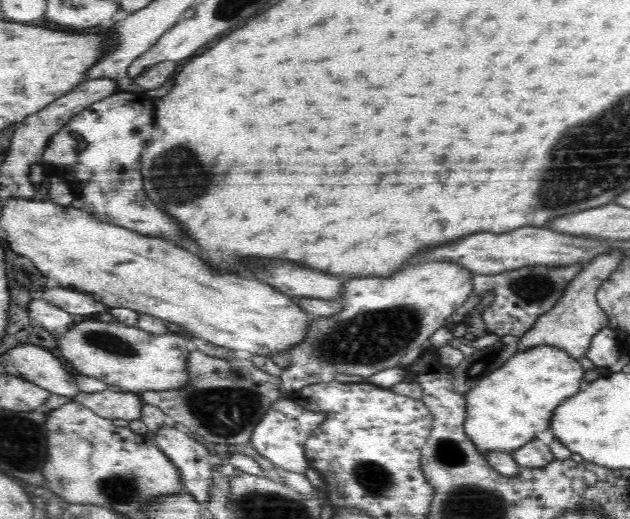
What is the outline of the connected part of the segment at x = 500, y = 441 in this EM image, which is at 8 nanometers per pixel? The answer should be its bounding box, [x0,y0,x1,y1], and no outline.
[464,345,585,455]

